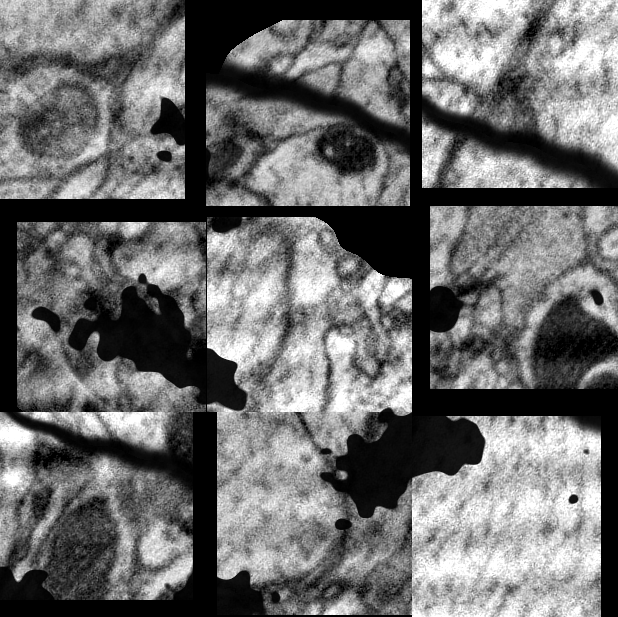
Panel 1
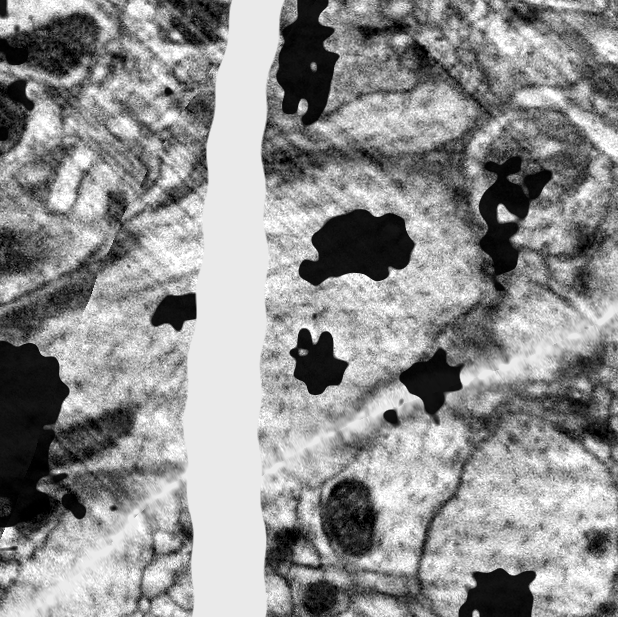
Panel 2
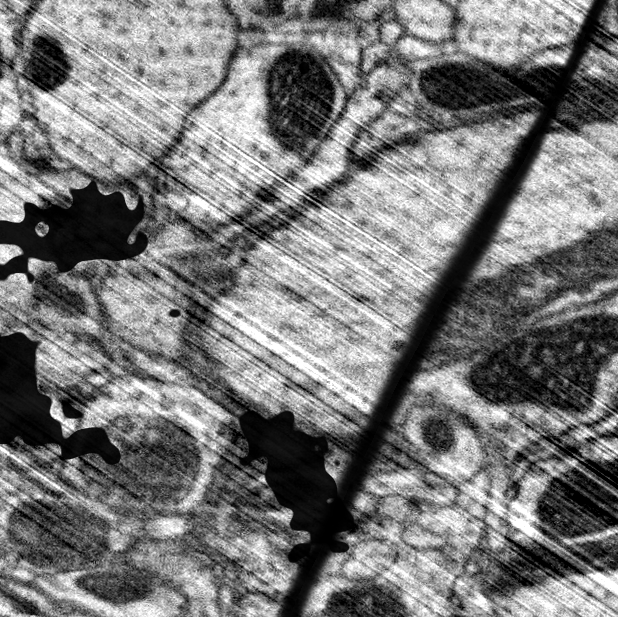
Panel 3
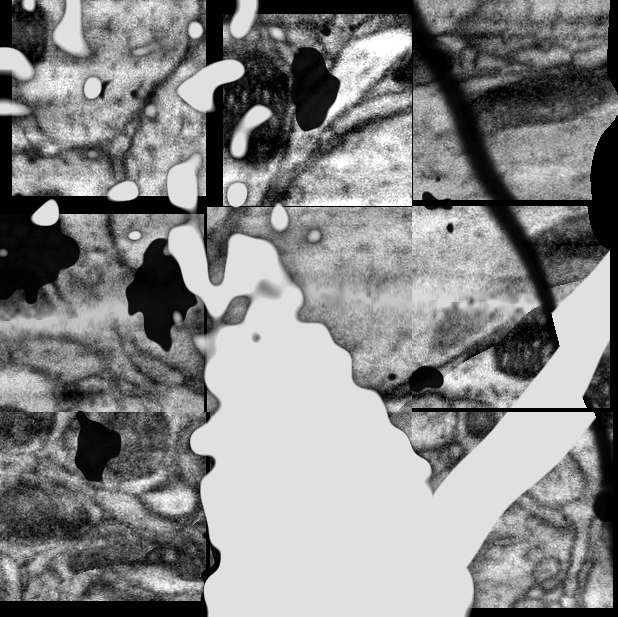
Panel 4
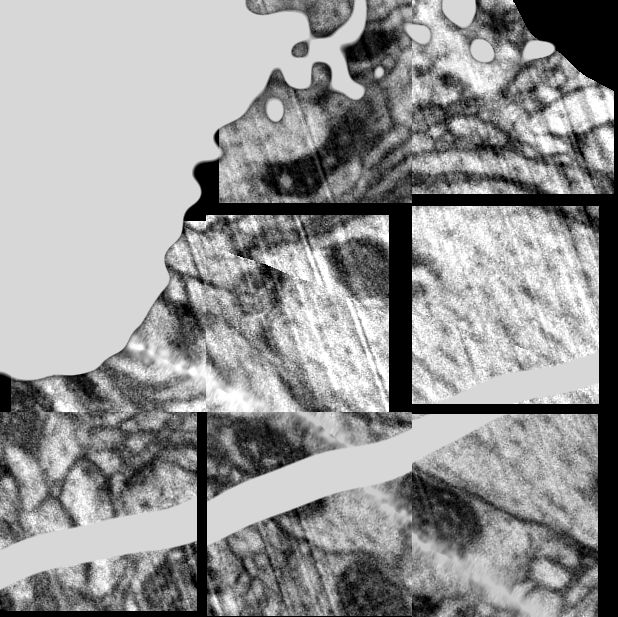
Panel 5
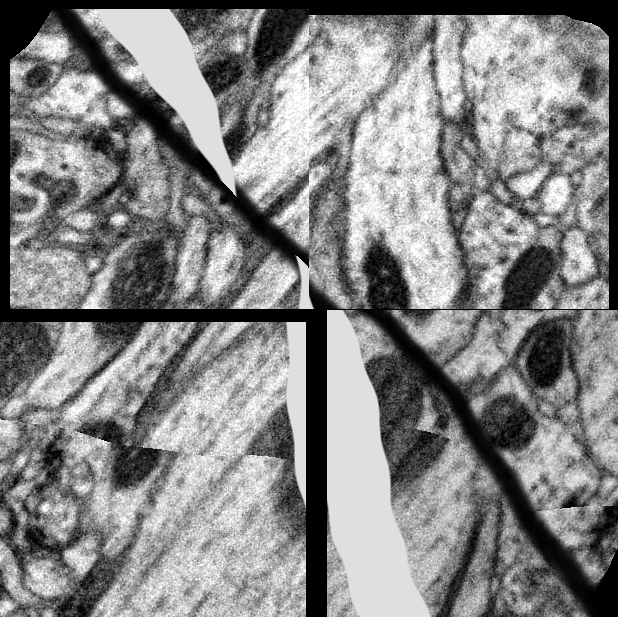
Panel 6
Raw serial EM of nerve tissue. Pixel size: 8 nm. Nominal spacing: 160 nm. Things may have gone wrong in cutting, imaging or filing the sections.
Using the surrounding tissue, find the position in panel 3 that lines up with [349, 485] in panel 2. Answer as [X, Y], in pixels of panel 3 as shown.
[311, 119]

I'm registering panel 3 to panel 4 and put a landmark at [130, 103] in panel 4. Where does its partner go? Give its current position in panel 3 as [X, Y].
[160, 125]

